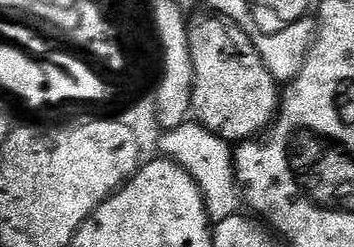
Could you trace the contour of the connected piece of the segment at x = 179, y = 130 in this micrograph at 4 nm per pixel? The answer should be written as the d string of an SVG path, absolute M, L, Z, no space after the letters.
M189 119L182 126L158 134L158 153L167 161L175 161L196 183L206 204L206 214L211 222L217 223L235 216L244 202L238 188L236 171L234 170L234 149L231 142L217 137L197 121Z

